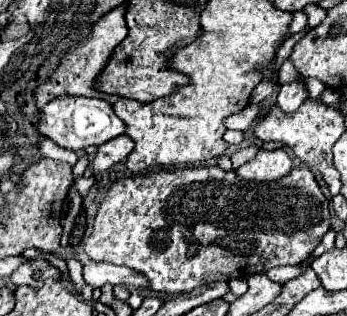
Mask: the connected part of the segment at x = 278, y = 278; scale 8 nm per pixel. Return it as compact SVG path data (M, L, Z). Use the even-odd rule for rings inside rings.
M298 265L278 266L266 272L266 275L270 280L281 283L285 283L288 280L294 279L301 274L302 272L298 269Z

